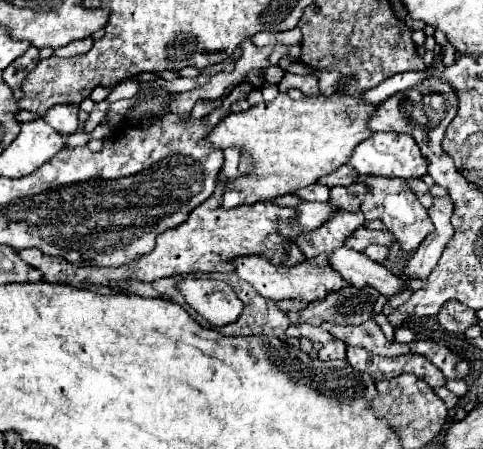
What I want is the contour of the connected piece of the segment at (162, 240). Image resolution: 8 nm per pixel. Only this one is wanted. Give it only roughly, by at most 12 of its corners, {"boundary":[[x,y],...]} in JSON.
{"boundary":[[222,186],[150,254],[116,268],[20,256],[44,282],[74,288],[232,272],[230,260],[288,246],[276,218],[294,208],[222,206]]}

